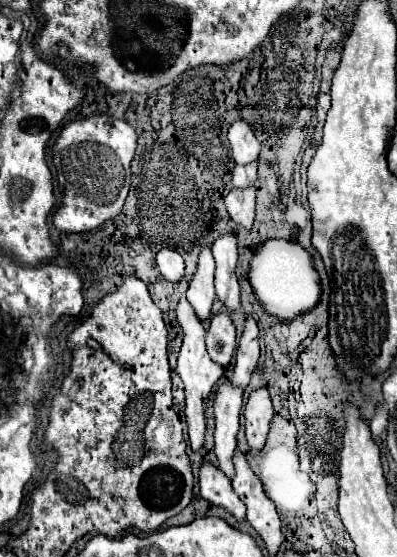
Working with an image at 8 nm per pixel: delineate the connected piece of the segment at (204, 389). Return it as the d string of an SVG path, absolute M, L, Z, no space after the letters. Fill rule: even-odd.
M181 297L179 307L177 307L177 319L179 325L183 327L183 345L179 351L179 359L177 359L177 373L183 379L185 385L185 421L189 427L189 441L191 441L191 449L197 451L203 447L203 439L205 439L205 409L207 409L207 401L209 395L215 387L215 383L223 377L223 367L215 365L205 349L205 327L203 323L199 323L199 319L195 317L195 313L191 313L191 305L187 305L187 299Z

